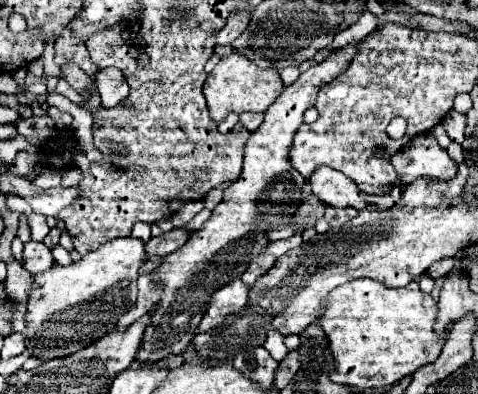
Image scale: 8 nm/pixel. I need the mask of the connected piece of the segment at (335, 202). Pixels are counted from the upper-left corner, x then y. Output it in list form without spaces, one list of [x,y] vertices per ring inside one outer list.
[[[318,167],[310,177],[310,185],[312,193],[332,207],[366,209],[370,205],[380,205],[390,209],[394,205],[390,195],[364,195],[356,183],[352,183],[352,179],[330,167]]]

